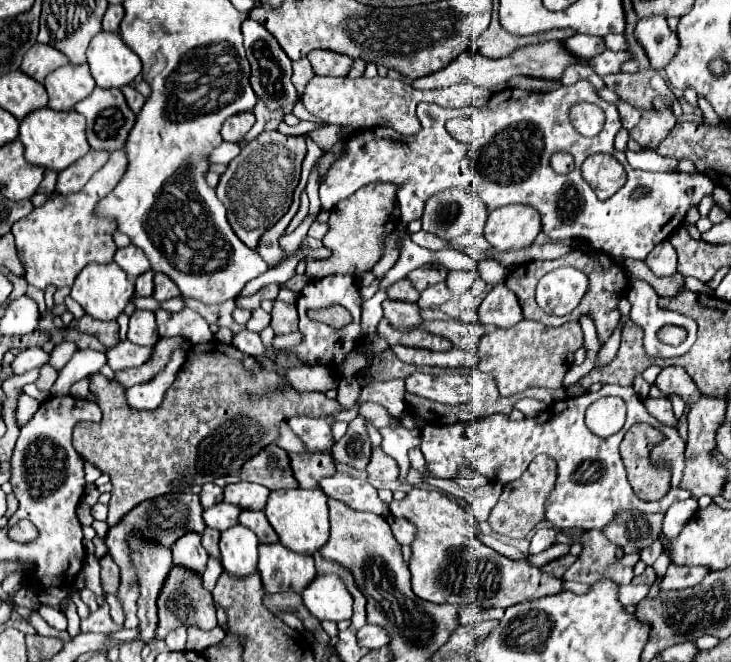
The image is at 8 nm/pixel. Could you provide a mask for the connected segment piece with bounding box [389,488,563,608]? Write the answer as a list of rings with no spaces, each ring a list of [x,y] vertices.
[[[413,488],[401,502],[393,500],[389,504],[389,510],[400,510],[403,512],[401,516],[417,528],[415,540],[411,542],[409,572],[411,572],[411,588],[423,600],[435,604],[475,604],[481,608],[509,608],[525,600],[537,600],[543,596],[553,596],[557,592],[563,592],[563,582],[559,578],[541,572],[539,568],[527,564],[525,560],[509,560],[497,554],[493,548],[481,544],[477,538],[477,528],[465,520],[467,518],[465,510],[457,504],[457,500],[447,496],[445,492]]]

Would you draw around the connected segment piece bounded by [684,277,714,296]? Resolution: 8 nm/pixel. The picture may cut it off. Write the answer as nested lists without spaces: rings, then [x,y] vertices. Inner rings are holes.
[[[684,277],[684,282],[685,286],[691,291],[703,294],[710,294],[711,296],[714,296],[714,291],[707,287],[705,283],[702,283],[696,278]]]

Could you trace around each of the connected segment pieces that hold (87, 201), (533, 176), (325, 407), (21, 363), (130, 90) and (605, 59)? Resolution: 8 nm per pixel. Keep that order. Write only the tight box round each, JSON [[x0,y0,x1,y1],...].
[[13,150,127,290],[319,80,713,260],[72,340,343,524],[11,348,49,376],[121,86,145,114],[591,50,633,76]]

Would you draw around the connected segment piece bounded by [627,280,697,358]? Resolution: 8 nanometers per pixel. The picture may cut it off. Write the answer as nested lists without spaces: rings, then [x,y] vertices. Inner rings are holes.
[[[633,280],[627,292],[627,300],[631,302],[631,320],[635,324],[639,324],[645,330],[645,352],[649,356],[657,356],[657,358],[673,358],[679,354],[685,354],[693,342],[697,340],[697,324],[695,320],[671,312],[671,310],[661,310],[657,306],[659,296],[655,294],[655,290],[641,280]],[[663,326],[679,326],[687,330],[687,338],[685,342],[681,342],[679,346],[667,346],[657,338],[659,328]]]

